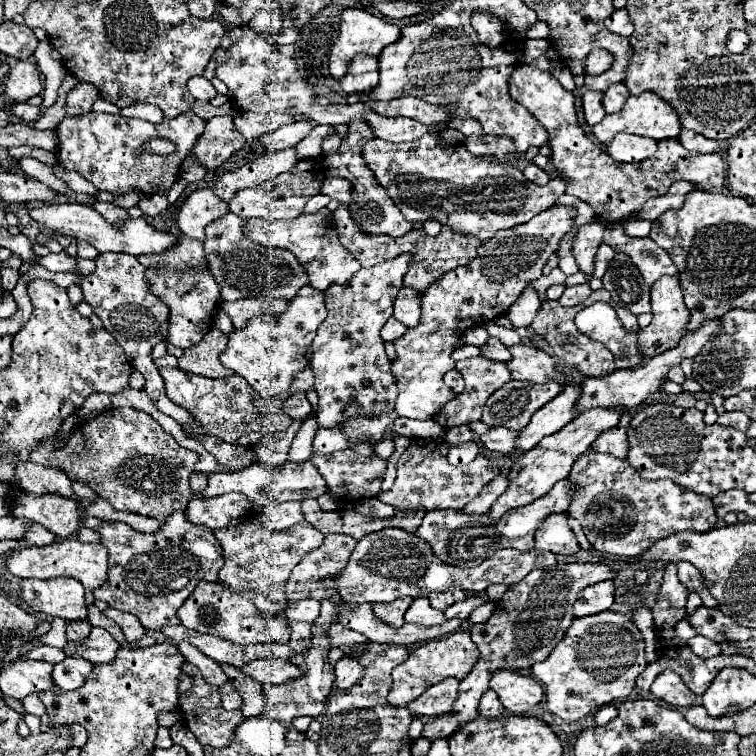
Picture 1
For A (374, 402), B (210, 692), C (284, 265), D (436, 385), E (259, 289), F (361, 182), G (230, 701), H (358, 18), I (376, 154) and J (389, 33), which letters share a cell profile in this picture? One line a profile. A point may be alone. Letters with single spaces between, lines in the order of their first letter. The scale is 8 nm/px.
A
B
C E
D
F
G
H J
I

